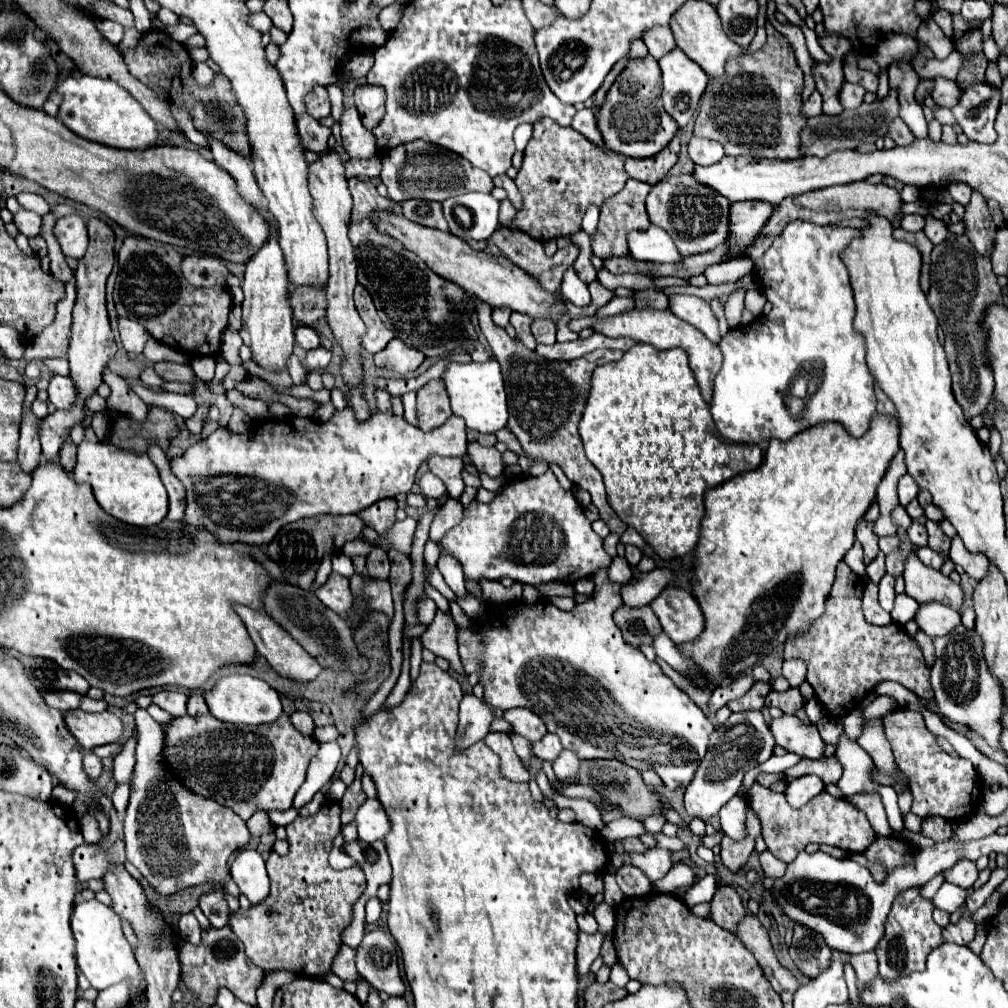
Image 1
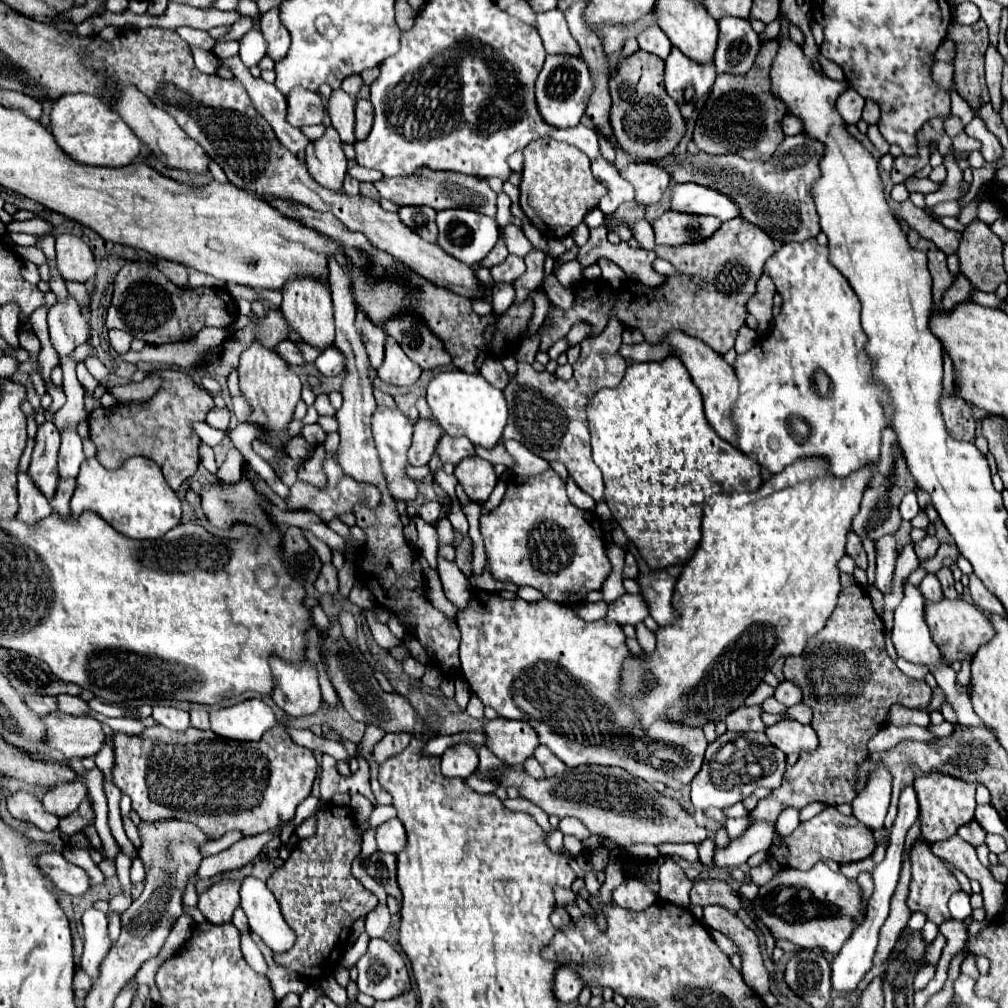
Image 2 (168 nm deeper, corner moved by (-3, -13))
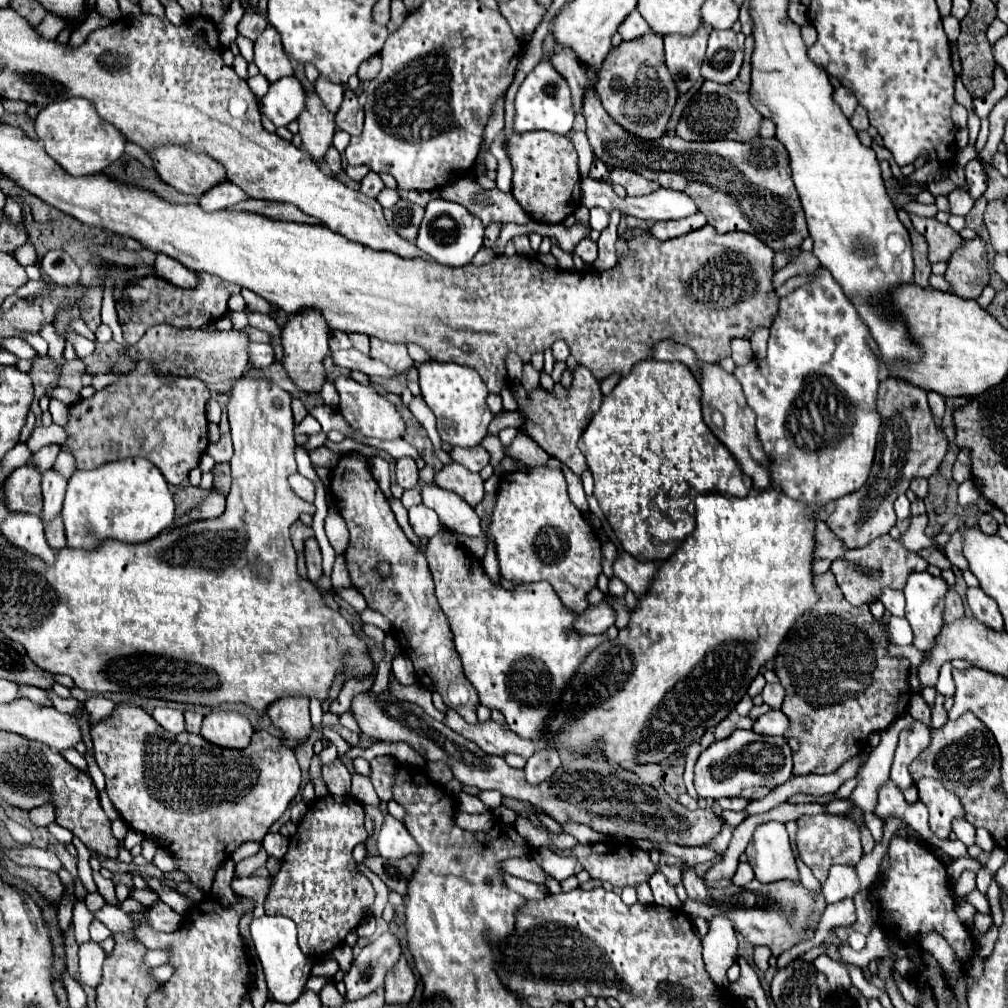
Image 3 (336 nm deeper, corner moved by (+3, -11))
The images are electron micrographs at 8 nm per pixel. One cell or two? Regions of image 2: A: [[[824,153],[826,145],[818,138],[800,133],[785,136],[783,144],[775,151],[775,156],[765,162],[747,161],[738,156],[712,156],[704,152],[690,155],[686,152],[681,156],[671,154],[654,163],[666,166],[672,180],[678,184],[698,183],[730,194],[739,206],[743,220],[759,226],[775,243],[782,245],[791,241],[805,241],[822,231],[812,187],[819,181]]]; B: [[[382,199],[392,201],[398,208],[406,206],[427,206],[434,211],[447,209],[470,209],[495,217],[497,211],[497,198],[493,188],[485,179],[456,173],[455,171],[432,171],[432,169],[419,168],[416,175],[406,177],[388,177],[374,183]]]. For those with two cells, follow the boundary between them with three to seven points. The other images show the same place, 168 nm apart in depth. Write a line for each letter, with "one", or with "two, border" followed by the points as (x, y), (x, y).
A: one
B: one

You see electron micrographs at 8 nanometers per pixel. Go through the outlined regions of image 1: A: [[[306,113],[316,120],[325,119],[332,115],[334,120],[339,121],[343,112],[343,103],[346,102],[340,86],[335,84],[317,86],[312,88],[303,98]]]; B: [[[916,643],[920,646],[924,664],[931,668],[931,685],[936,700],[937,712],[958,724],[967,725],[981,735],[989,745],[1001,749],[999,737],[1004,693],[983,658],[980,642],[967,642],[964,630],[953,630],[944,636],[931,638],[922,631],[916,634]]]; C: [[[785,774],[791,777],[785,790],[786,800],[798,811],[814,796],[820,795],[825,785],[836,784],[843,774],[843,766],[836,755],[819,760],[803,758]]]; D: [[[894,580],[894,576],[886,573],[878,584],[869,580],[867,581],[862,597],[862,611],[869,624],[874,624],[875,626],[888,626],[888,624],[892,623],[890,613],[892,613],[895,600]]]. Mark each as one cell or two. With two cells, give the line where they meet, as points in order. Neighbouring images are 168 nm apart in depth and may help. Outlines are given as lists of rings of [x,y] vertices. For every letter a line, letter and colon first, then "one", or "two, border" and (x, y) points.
A: two, border (326, 87), (329, 101), (331, 114)
B: two, border (933, 638), (934, 662), (931, 669)
C: two, border (791, 779), (805, 774), (815, 774), (824, 785)
D: two, border (877, 584), (878, 603), (889, 613)

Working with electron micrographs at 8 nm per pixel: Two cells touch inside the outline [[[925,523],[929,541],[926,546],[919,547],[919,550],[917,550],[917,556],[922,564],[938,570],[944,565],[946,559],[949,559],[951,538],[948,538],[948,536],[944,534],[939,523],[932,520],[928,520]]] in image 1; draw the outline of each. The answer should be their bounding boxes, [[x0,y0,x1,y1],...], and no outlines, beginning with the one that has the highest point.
[[925,520,951,559],[917,545,946,570]]

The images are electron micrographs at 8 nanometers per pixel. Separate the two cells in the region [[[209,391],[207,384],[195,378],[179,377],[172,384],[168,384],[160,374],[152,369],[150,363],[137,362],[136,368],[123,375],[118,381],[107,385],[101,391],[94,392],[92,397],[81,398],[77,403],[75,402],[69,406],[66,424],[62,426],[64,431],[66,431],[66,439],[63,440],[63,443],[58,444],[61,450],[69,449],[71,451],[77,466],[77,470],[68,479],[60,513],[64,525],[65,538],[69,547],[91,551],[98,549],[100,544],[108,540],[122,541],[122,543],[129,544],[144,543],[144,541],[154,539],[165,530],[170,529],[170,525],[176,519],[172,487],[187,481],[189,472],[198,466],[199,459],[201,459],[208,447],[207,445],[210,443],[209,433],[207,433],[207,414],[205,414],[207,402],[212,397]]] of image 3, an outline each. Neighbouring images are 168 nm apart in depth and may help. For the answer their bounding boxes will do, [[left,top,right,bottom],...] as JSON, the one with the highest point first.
[[58,362,212,488],[60,458,176,551]]

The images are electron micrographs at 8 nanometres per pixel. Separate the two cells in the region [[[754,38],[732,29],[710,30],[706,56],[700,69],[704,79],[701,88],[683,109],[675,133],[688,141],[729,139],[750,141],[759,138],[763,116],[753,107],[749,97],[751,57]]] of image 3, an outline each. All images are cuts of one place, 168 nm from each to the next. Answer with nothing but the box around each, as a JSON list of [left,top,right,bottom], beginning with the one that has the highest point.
[[700,29,745,84],[675,36,763,141]]

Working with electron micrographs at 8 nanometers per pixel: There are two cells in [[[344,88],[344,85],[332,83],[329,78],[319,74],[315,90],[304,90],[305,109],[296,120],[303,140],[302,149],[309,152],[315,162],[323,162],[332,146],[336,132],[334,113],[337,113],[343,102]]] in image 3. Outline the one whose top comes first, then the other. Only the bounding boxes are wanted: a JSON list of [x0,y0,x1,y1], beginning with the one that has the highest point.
[[314,74,344,114],[296,91,336,163]]

